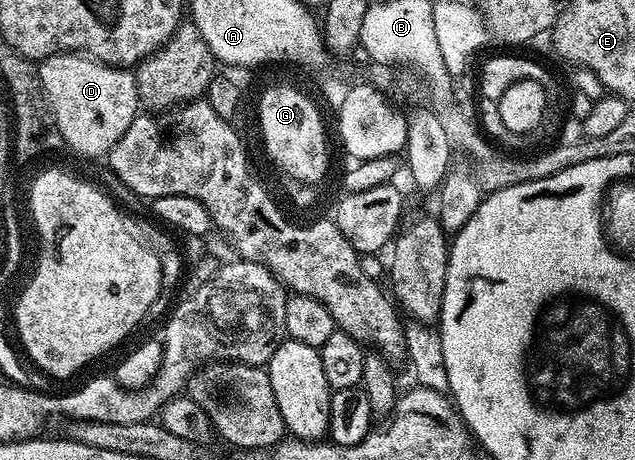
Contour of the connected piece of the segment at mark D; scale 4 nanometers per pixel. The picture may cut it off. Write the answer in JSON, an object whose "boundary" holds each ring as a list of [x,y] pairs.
{"boundary":[[[87,54],[47,56],[39,61],[38,67],[40,85],[48,97],[48,107],[65,145],[69,149],[72,147],[80,156],[107,157],[118,138],[126,134],[141,107],[135,75],[127,68],[101,64]]]}

